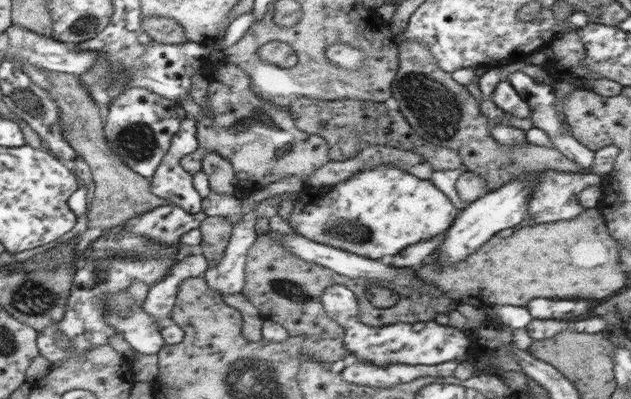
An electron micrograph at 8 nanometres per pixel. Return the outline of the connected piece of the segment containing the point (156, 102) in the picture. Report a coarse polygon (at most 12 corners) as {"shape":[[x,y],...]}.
{"shape":[[138,87],[110,103],[105,142],[146,179],[188,113]]}

